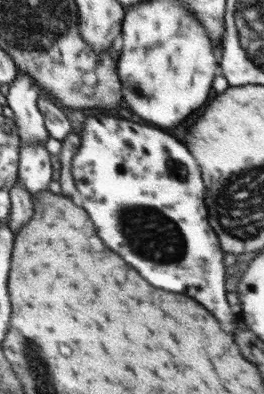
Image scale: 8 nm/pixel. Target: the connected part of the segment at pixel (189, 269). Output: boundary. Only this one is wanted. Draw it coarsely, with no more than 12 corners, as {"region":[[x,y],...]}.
{"region":[[89,117],[76,202],[229,331],[226,254],[175,135]]}

